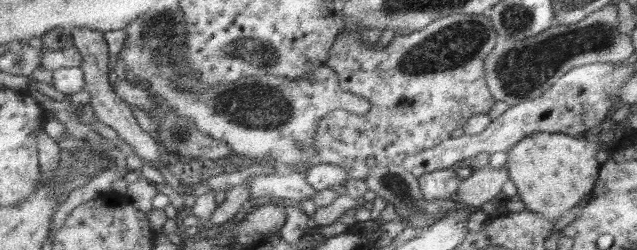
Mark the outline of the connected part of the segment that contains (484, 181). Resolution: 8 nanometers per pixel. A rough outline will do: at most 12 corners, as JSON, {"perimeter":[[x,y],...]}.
{"perimeter":[[504,165],[475,169],[455,201],[480,208],[501,200]]}

